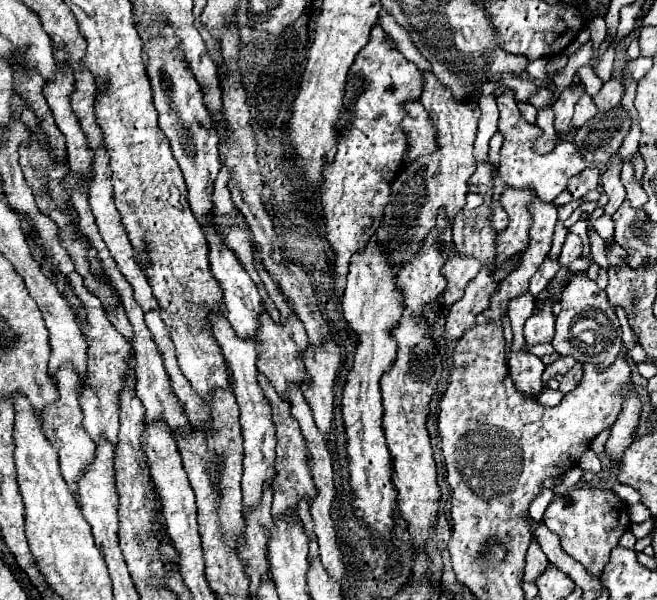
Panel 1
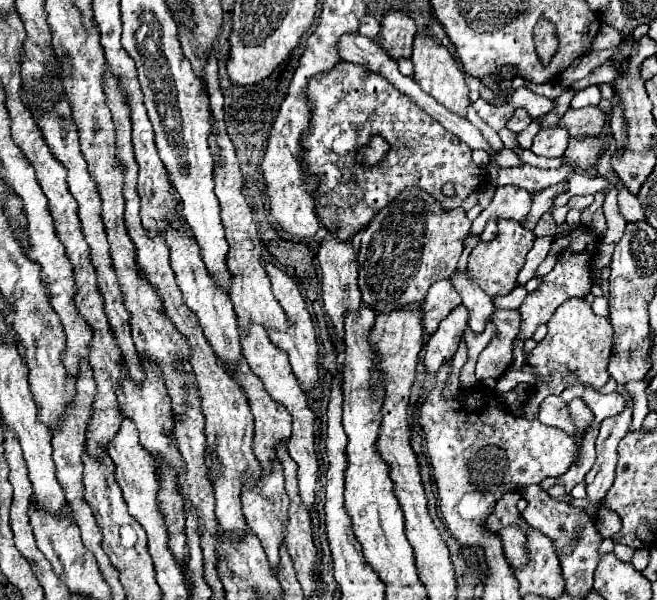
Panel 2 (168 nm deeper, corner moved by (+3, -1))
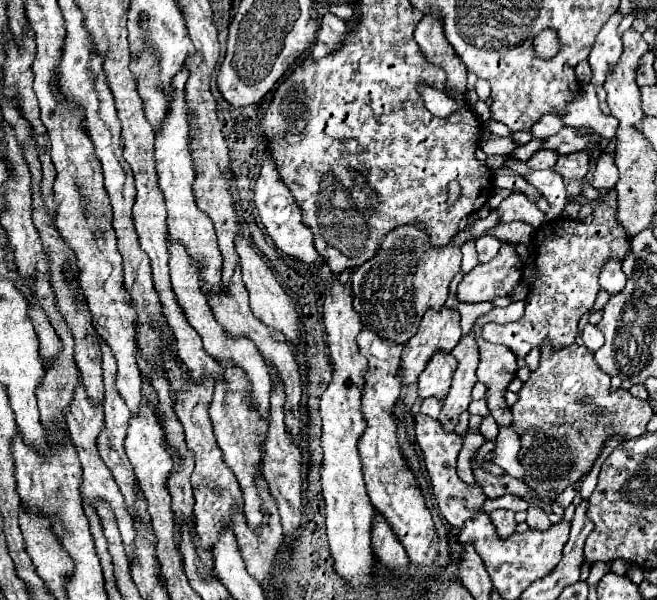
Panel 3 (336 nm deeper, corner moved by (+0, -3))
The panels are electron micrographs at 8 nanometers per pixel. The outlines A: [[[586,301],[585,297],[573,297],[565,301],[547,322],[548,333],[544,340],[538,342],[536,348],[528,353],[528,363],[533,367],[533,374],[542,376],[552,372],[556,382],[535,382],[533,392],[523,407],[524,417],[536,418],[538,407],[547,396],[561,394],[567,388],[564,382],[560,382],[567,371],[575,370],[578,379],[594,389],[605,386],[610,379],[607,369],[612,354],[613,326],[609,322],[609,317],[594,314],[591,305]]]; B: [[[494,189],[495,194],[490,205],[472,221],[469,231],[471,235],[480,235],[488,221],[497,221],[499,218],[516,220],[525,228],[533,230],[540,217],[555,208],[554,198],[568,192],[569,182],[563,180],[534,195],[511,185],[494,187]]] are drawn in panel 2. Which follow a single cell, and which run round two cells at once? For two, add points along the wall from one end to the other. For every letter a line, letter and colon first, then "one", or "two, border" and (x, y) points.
A: one
B: two, border (532, 195), (530, 209), (522, 223)

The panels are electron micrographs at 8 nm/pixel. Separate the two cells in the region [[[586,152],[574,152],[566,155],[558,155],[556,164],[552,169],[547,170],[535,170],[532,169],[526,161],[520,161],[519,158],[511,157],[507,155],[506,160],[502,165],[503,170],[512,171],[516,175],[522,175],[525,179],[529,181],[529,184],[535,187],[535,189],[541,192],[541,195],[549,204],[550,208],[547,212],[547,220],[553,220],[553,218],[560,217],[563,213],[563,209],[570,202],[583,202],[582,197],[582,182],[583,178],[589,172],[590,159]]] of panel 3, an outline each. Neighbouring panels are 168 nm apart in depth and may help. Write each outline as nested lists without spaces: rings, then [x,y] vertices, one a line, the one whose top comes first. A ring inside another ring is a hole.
[[[574,152],[566,155],[558,155],[556,164],[553,166],[554,172],[557,172],[565,184],[570,197],[582,195],[583,178],[589,172],[590,159],[586,152]]]
[[[507,155],[502,167],[503,170],[512,171],[518,176],[522,175],[529,181],[529,184],[541,192],[542,197],[551,204],[546,211],[547,220],[560,217],[564,211],[563,209],[570,202],[578,203],[584,200],[582,195],[570,197],[565,189],[562,177],[553,169],[535,170],[528,166],[526,161],[520,161],[519,158],[510,155]]]

